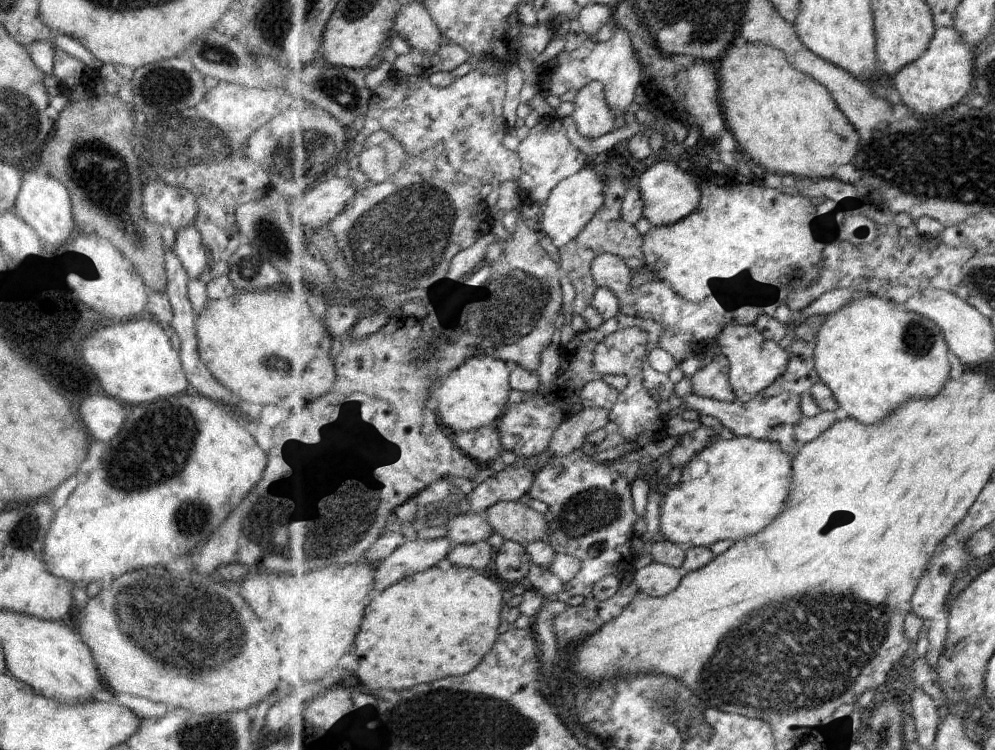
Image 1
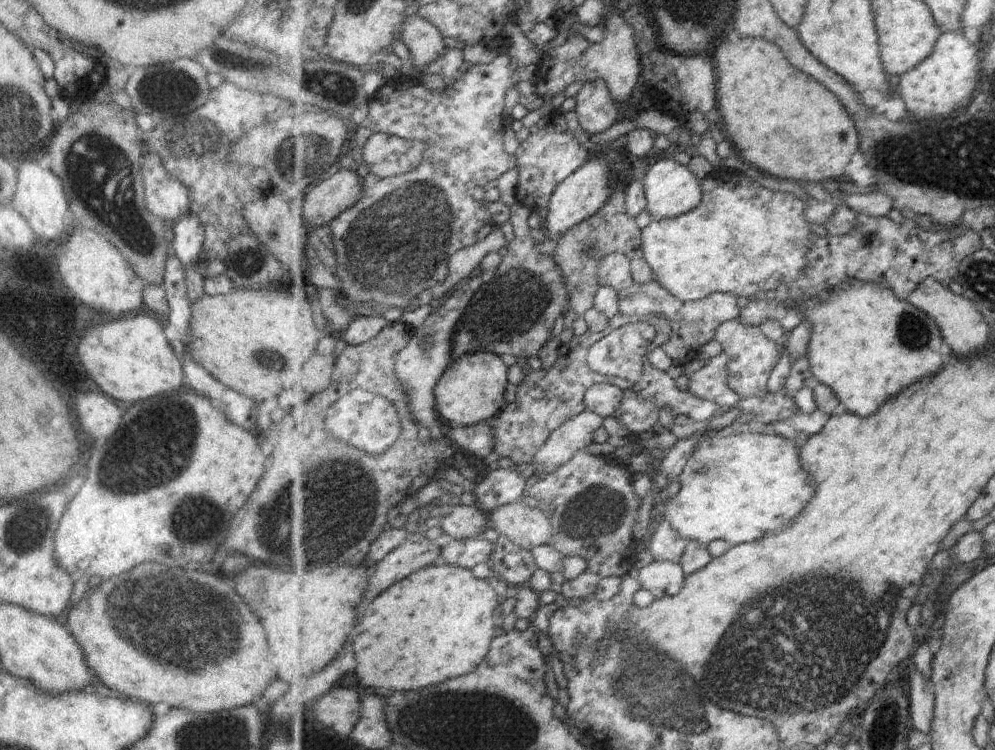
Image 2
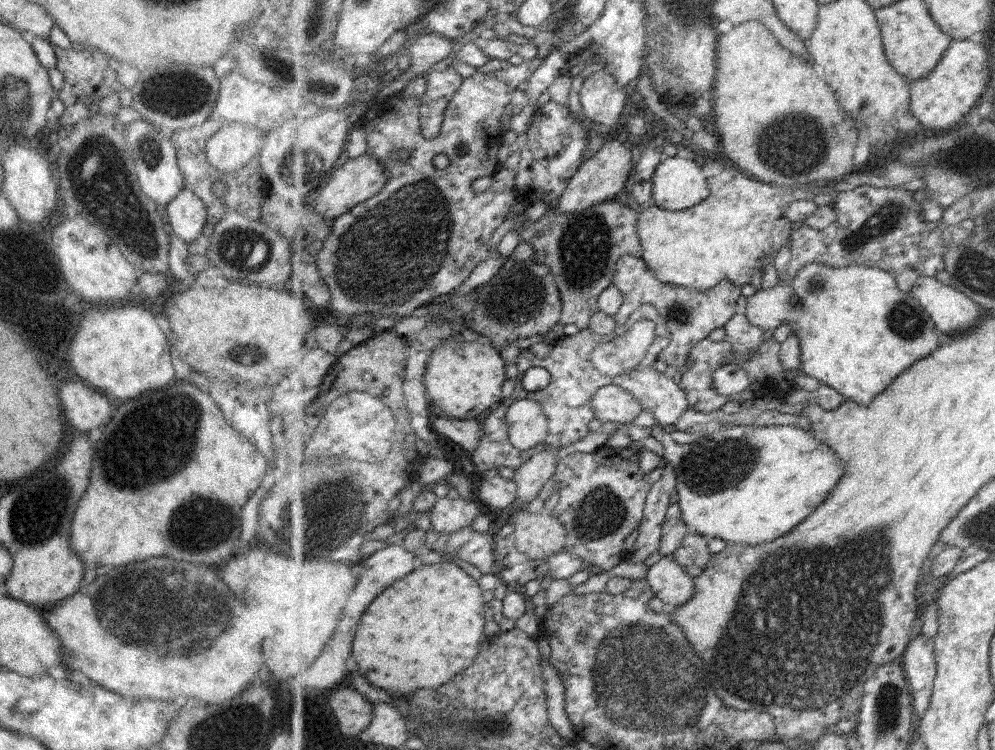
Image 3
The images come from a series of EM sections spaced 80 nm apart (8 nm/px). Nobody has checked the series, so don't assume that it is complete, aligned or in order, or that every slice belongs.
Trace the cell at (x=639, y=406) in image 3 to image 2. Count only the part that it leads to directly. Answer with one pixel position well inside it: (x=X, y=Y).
(x=605, y=400)

